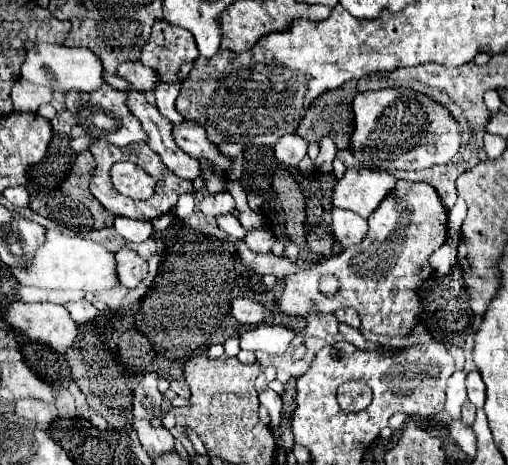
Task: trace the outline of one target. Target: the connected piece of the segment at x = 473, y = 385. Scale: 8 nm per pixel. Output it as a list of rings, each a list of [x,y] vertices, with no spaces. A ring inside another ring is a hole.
[[[471,371],[467,375],[467,395],[469,395],[469,401],[475,407],[483,407],[483,403],[485,403],[485,383],[483,383],[479,371]]]

